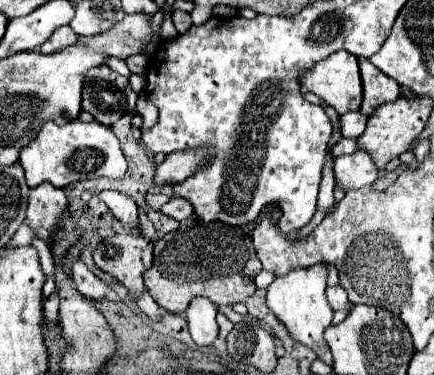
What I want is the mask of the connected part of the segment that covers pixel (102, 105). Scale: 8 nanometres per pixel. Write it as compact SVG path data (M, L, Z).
M106 64L90 68L84 74L82 110L90 112L100 124L110 126L136 106L134 90L128 78L112 72Z

